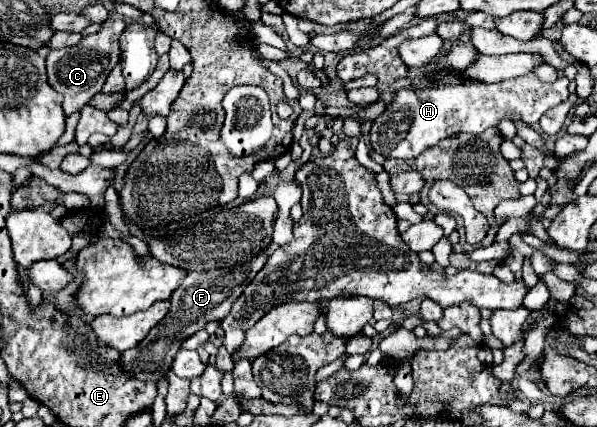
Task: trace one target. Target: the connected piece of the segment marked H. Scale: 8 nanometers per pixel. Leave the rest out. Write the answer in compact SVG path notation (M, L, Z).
M457 42L439 60L435 70L425 70L423 80L429 88L399 88L395 98L387 104L385 112L373 120L369 130L371 146L385 158L413 158L425 148L451 138L461 132L481 134L487 128L497 128L501 120L523 122L533 126L545 114L545 110L568 99L569 79L558 78L554 83L541 82L535 74L527 74L513 80L503 80L495 84L481 84L477 80L463 80L461 84L441 84L445 72L465 72L477 58L477 50L471 42Z

